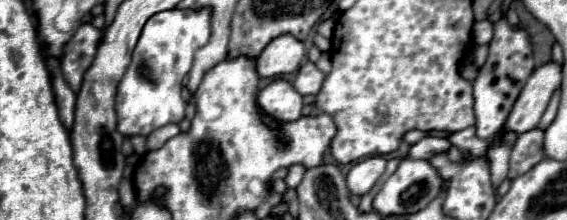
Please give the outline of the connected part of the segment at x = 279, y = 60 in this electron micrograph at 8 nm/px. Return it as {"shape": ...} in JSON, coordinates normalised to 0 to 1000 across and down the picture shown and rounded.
{"shape":[[[517,159],[485,168],[453,268],[457,350],[503,341],[527,314],[538,259],[538,195]]]}

